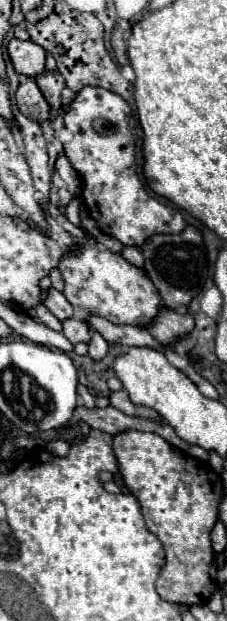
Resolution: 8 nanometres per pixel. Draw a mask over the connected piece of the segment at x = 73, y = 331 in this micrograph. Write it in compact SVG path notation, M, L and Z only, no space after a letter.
M66 319L64 323L64 335L68 337L68 340L73 344L77 344L80 342L88 344L91 335L90 335L90 327L84 323L84 321L78 321L78 319Z

